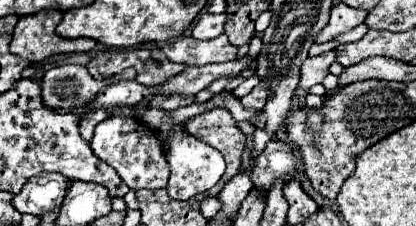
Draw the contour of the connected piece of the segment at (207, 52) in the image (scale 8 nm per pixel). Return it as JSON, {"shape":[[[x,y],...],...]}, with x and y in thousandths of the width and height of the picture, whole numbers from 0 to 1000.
{"shape":[[[538,146],[510,181],[428,164],[418,190],[394,199],[389,226],[413,279],[442,279],[452,296],[462,296],[462,288],[486,296],[500,279],[563,270],[567,235],[572,235],[572,217],[548,181],[548,164]]]}

